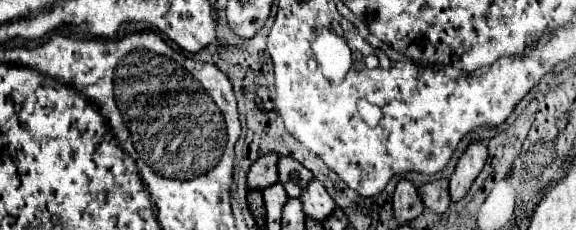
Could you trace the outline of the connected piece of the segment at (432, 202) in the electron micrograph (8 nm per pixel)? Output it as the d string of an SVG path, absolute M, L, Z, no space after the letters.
M434 180L434 182L422 184L418 188L418 194L420 194L424 206L436 214L444 214L448 210L448 206L452 204L450 194L448 194L448 180Z

